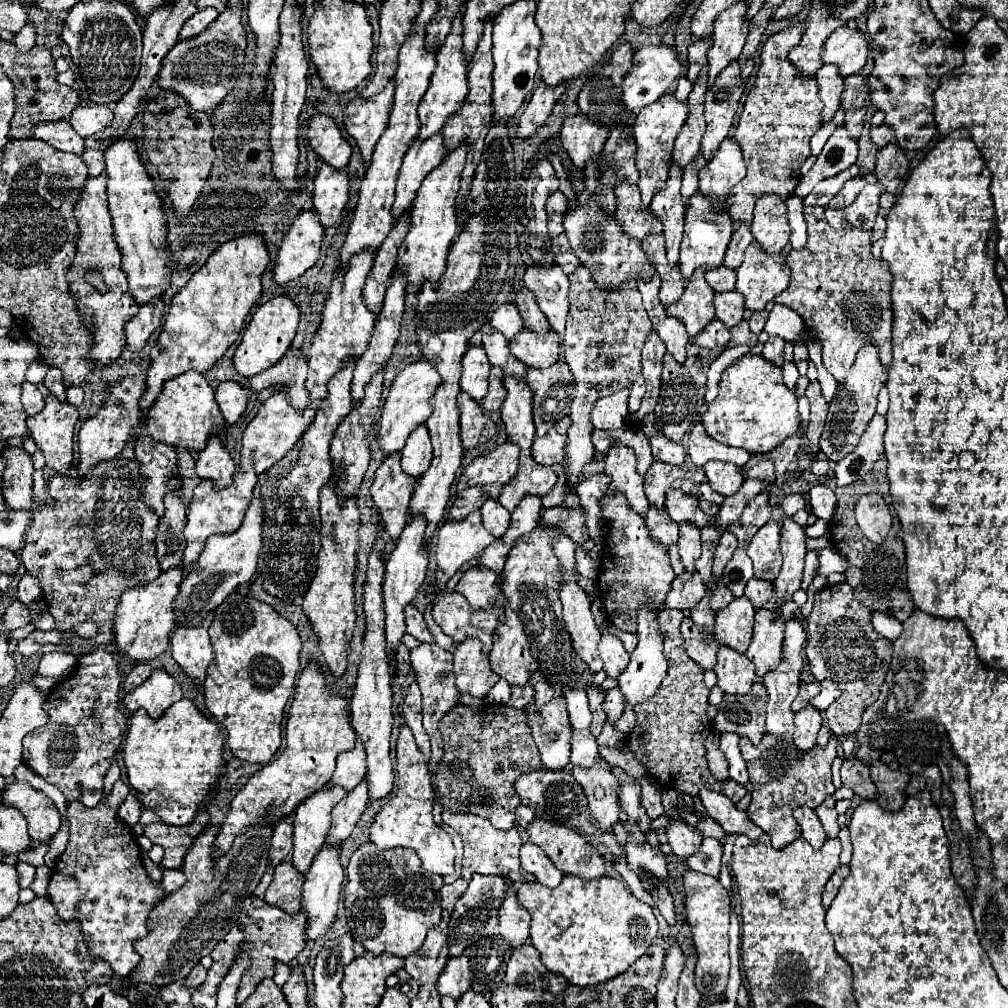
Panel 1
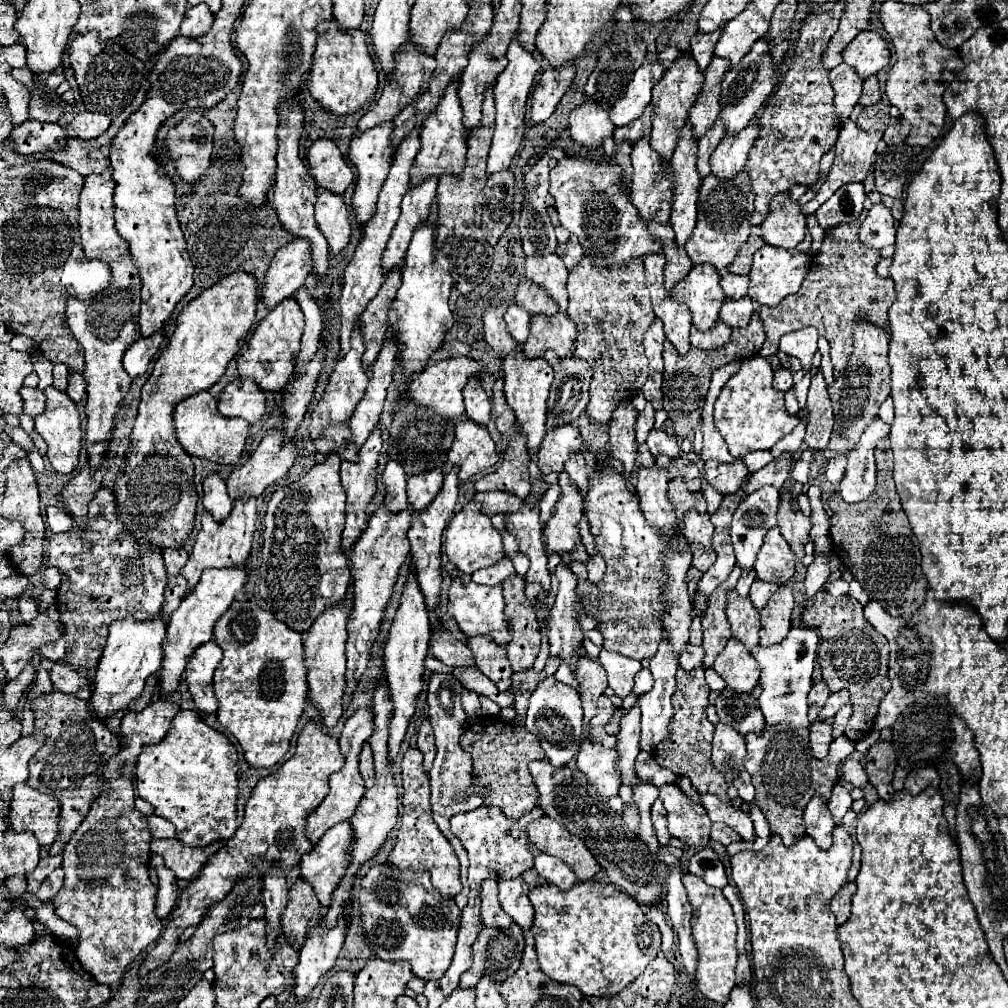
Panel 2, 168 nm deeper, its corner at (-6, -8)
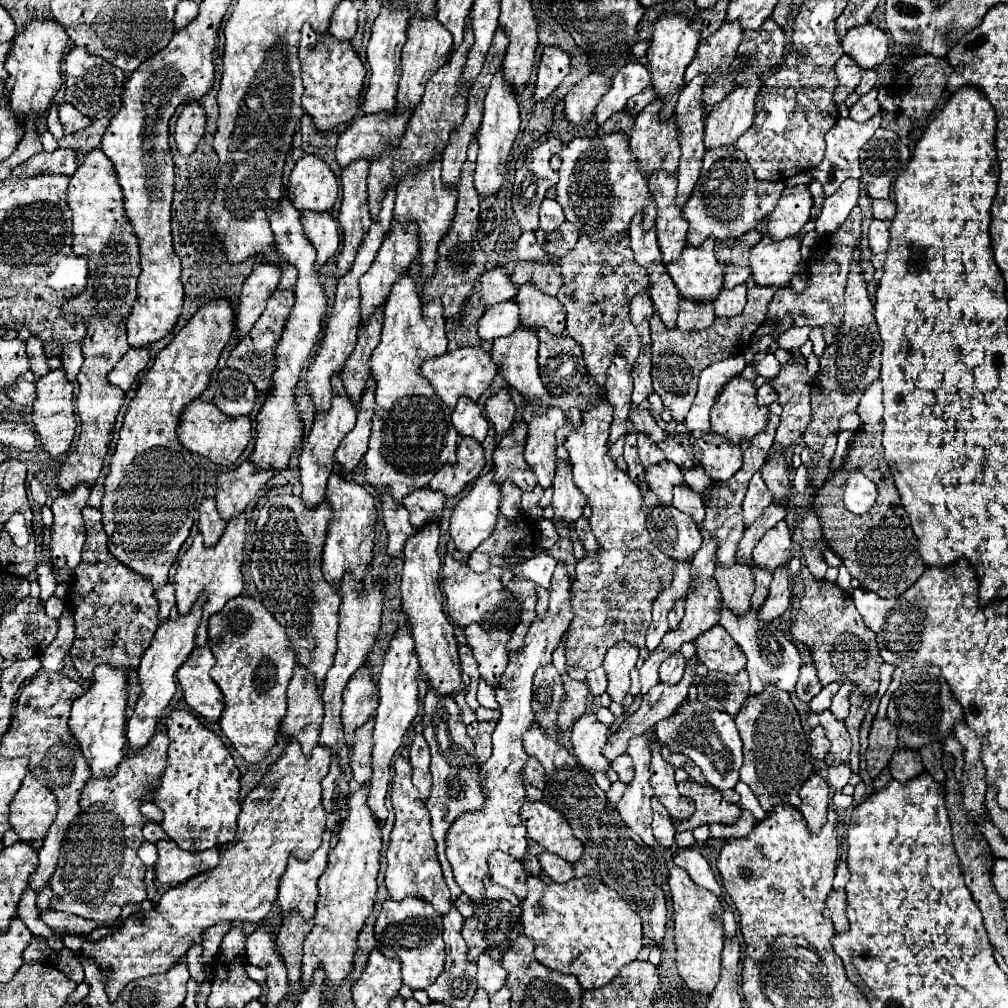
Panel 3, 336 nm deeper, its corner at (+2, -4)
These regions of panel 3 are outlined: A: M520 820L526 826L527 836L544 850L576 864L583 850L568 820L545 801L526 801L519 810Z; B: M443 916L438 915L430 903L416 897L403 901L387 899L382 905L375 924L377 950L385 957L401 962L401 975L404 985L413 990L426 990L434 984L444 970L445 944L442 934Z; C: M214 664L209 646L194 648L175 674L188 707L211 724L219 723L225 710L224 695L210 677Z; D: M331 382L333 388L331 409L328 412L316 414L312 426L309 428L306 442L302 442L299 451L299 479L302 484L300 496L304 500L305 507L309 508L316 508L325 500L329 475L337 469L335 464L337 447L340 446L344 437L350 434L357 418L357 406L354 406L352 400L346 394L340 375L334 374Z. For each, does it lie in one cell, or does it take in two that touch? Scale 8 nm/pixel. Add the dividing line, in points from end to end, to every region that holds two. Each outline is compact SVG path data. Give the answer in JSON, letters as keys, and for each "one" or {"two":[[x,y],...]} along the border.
{"A":"one","B":"one","C":"one","D":"one"}

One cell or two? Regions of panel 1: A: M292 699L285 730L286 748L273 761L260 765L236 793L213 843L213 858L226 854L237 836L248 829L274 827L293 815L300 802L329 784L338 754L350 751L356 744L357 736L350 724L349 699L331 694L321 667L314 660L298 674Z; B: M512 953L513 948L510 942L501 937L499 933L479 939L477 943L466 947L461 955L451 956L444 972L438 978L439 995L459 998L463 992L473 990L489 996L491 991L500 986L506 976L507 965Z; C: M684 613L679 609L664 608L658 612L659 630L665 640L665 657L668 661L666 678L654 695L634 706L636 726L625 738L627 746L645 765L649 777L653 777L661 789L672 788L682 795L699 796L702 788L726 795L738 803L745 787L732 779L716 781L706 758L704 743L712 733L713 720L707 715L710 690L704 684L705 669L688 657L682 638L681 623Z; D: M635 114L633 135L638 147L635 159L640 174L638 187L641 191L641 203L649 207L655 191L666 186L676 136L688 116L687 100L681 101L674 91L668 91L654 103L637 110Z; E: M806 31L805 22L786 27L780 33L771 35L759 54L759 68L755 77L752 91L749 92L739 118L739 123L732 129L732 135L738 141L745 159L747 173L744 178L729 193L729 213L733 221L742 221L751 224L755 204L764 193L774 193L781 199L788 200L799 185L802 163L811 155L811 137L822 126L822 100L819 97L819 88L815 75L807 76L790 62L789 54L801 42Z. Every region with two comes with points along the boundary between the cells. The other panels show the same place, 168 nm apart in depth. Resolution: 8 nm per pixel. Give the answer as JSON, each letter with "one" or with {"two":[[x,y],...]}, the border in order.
{"A":"one","B":"one","C":"one","D":"one","E":"one"}

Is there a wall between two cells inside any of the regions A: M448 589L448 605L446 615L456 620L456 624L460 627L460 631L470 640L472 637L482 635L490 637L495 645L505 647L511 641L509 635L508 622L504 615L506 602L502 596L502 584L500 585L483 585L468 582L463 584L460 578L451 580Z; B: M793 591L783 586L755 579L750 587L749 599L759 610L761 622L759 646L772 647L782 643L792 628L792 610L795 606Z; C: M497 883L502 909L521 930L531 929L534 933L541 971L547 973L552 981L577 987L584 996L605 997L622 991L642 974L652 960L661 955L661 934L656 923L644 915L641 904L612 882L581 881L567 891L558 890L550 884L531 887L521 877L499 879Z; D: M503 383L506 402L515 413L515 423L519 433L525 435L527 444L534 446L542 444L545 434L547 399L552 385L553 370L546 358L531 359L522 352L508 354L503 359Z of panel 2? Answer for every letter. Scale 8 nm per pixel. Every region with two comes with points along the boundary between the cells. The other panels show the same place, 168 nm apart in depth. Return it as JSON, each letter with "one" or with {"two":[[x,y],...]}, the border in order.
{"A":"one","B":{"two":[[779,586],[769,599],[759,610]]},"C":{"two":[[532,887],[528,893],[528,900],[533,908],[531,928]]},"D":"one"}

